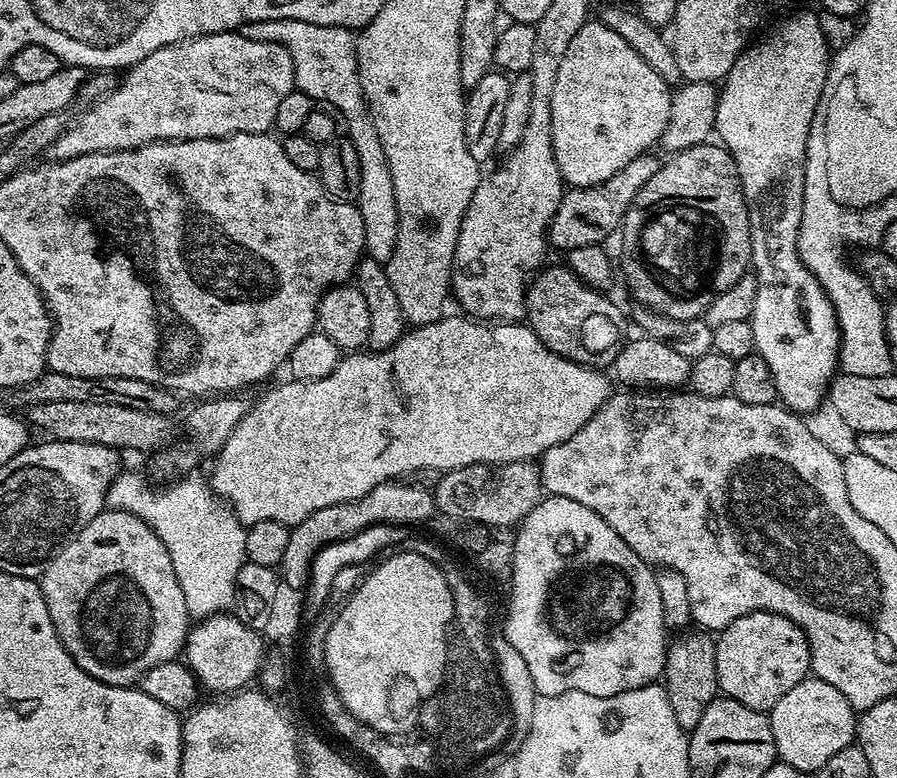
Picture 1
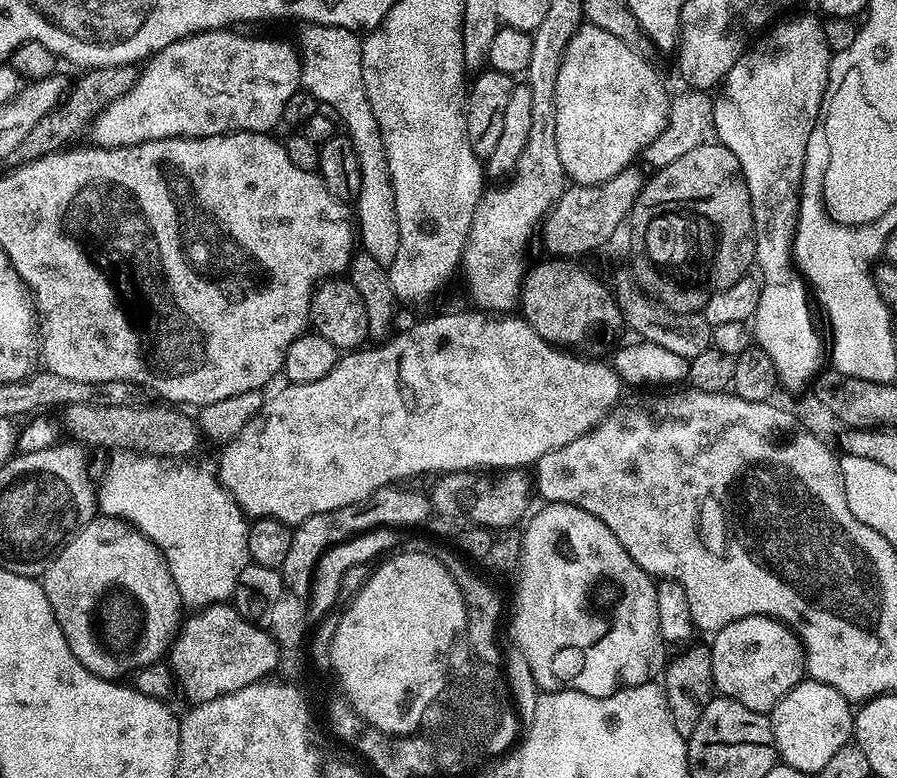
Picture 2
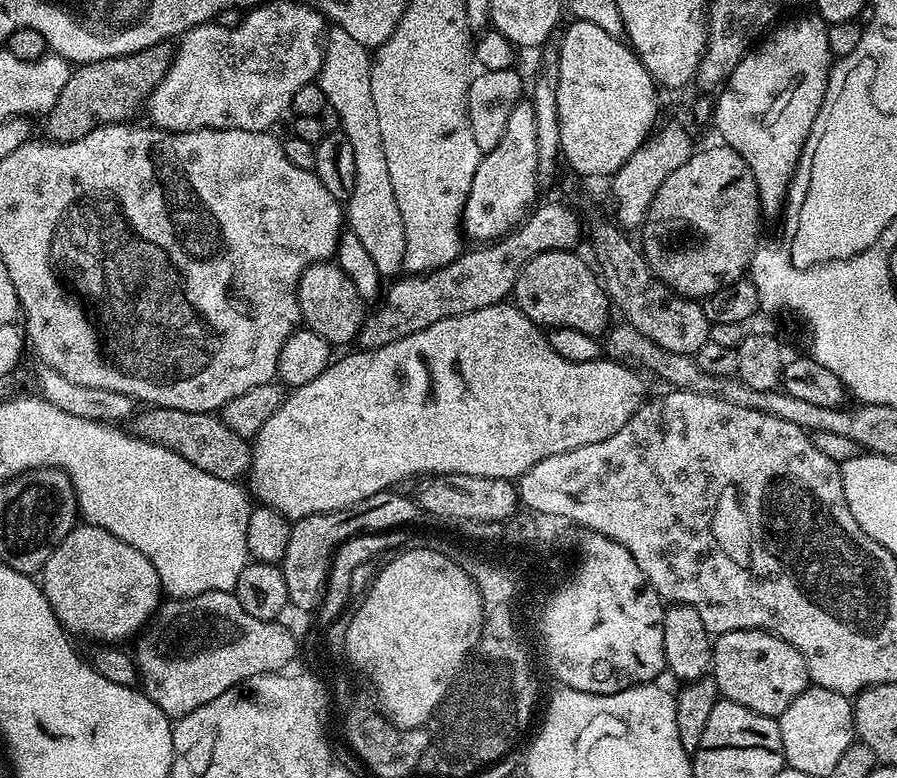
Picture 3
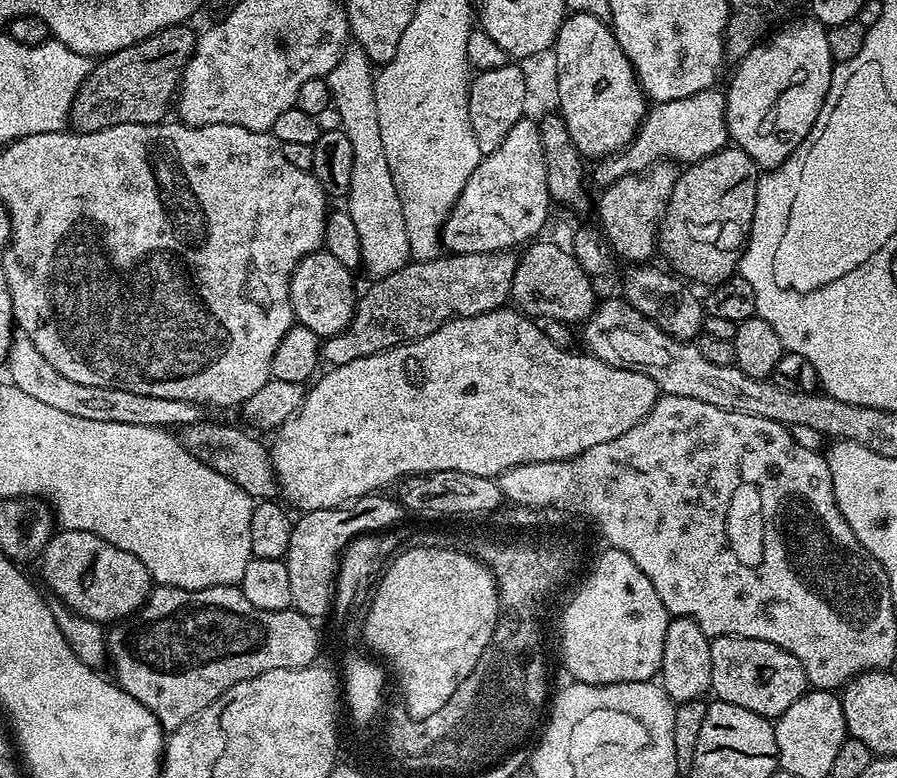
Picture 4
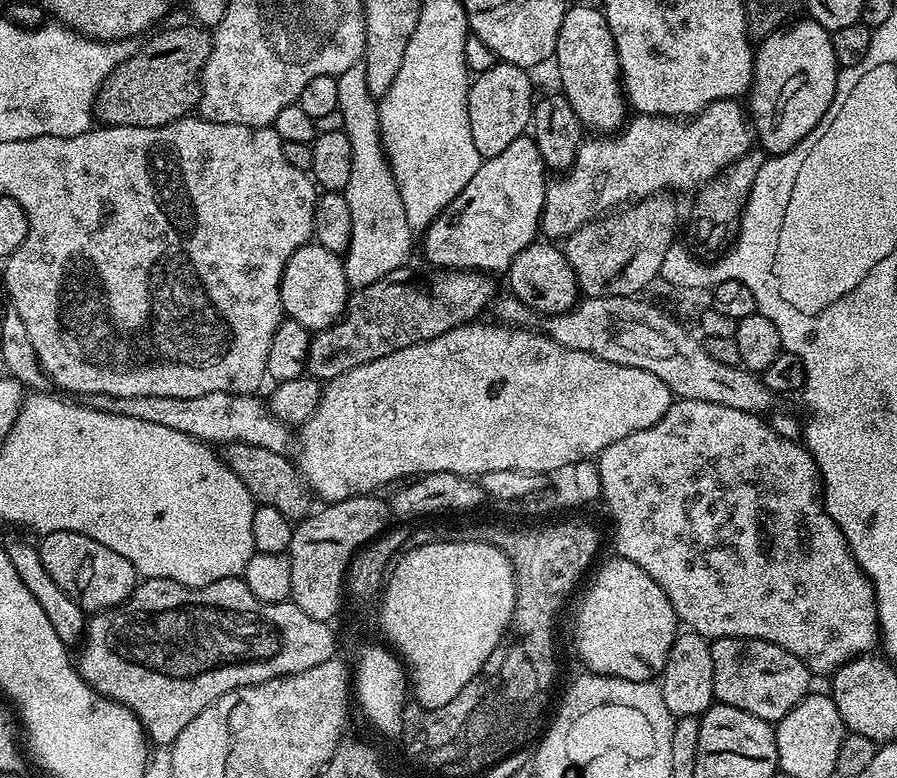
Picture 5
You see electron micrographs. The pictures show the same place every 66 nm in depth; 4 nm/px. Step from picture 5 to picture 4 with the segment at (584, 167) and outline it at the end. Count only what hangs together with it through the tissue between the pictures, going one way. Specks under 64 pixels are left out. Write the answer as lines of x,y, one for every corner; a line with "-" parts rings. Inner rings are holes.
711,87
690,98
671,100
665,104
653,103
632,143
623,152
597,163
600,165
596,168
596,176
601,180
601,185
607,186
624,176
647,172
652,165
663,160
687,166
723,150
730,140
726,118
728,102
723,91
716,91
715,87

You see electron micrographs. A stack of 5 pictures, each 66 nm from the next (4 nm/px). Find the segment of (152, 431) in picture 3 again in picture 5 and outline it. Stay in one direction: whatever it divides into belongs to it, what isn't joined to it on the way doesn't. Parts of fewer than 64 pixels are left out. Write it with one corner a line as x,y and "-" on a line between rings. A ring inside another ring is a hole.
232,443
225,447
222,456
225,463
234,470
234,474
242,479
242,484
250,491
257,505
276,507
291,520
303,519
311,511
312,494
297,467
290,464
285,453
263,449
262,446
251,446
249,443

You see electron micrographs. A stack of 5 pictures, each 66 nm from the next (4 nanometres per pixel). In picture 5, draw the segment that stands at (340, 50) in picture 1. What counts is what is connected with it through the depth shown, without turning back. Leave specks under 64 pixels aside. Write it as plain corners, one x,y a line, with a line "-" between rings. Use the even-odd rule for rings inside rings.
363,63
350,66
342,75
336,77
338,82
339,109
315,121
318,134
344,131
350,138
350,182
344,187
346,202
350,202
352,219
352,236
348,251
343,257
345,276
353,289
365,288
380,281
386,274
403,269
412,252
414,231
406,220
406,210
402,206
400,191
388,157
384,153
380,134
380,110
377,97
373,96
368,85
368,69

